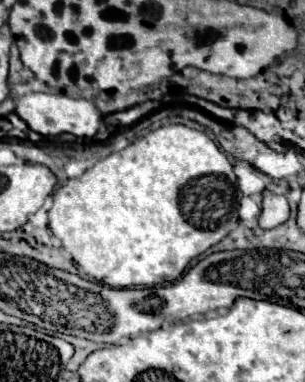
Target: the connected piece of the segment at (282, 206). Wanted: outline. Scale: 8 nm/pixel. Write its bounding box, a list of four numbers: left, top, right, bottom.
[259,192,289,228]

